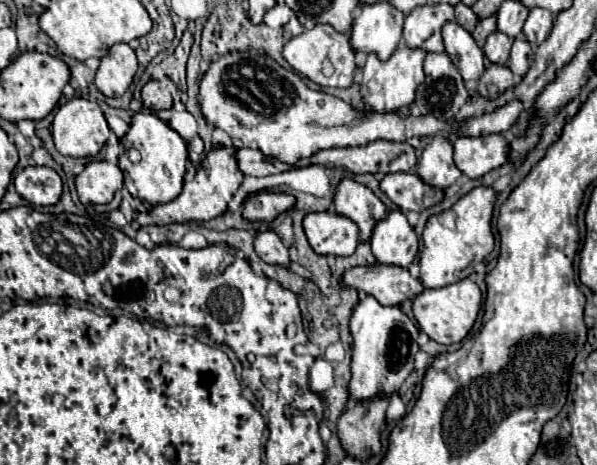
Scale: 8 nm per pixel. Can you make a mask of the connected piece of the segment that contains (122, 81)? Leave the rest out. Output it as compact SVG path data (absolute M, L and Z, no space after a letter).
M115 44L101 58L95 84L105 96L123 96L137 72L137 56L129 44Z

